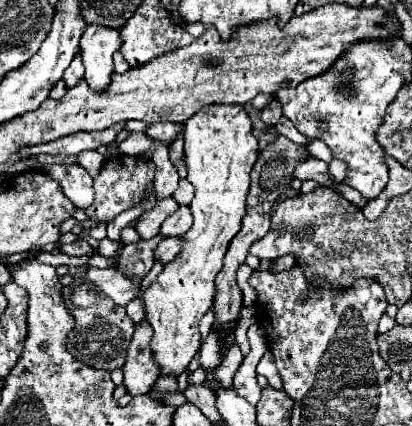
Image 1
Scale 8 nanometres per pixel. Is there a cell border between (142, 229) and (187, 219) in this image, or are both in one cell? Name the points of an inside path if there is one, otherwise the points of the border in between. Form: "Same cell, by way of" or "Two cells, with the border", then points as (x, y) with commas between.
Two cells, with the border (160, 234), (160, 229), (163, 225), (163, 222), (165, 222), (165, 220), (167, 220), (169, 216), (172, 216), (179, 209), (180, 205)

